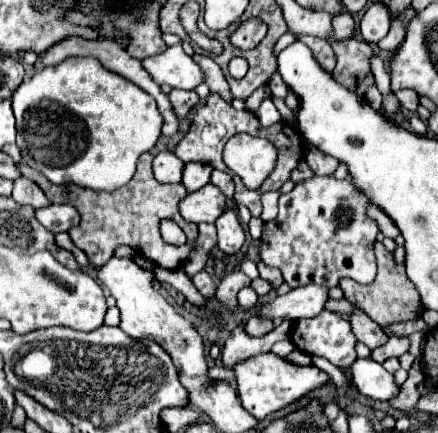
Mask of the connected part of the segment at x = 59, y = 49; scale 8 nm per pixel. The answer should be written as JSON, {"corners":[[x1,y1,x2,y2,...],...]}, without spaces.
{"corners":[[69,37,69,39,65,39,65,41,61,41,61,43,55,43,49,51,45,51,45,53,41,53,39,55,39,59,43,61,43,65,57,65,57,63,61,63,61,61,65,61,67,57,71,57,71,55,81,55,81,57,95,57,95,59,99,59,101,61,101,65,105,67,105,69,109,69,109,71,113,71,113,73,117,73,117,75,121,75,121,77,125,77,125,79,129,79,131,83,135,83,137,87,141,87,143,91,147,91,155,101,157,101,157,105,159,105,159,111,161,111,161,117,163,117,163,127,161,127,161,133,165,135,165,137,171,137,177,129,179,129,179,119,177,119,177,115,171,111,171,103,169,103,169,99,167,99,167,95,161,91,161,87,149,77,149,73,145,73,145,69,141,67,141,62,138,59,135,59,121,47,121,45,117,45,115,41,111,41,111,39,97,39,97,41,87,41,87,39,81,39,81,37]]}

